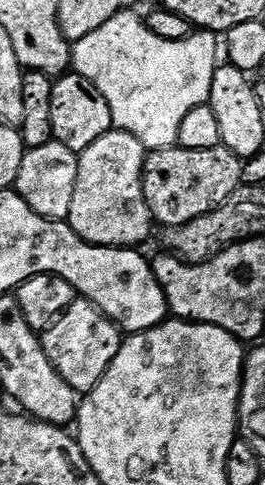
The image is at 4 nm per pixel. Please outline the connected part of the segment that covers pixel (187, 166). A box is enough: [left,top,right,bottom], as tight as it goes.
[144,145,243,228]

